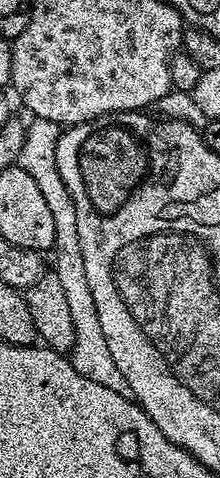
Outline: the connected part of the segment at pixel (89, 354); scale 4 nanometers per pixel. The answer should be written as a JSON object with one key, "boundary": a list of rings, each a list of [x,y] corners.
{"boundary":[[[31,118],[29,122],[24,145],[20,149],[16,163],[34,178],[40,193],[44,193],[44,201],[48,201],[48,209],[52,209],[52,222],[56,224],[52,269],[60,277],[60,285],[64,288],[64,294],[68,296],[72,325],[76,325],[74,350],[68,355],[70,364],[76,369],[76,373],[88,377],[88,381],[96,381],[96,385],[104,385],[104,389],[112,389],[112,393],[129,396],[130,386],[128,381],[124,381],[124,373],[120,373],[112,352],[108,350],[104,329],[100,329],[100,316],[96,313],[96,301],[92,301],[92,289],[88,289],[88,273],[84,273],[84,253],[80,253],[80,233],[76,233],[76,205],[56,169],[59,124],[36,118]]]}

